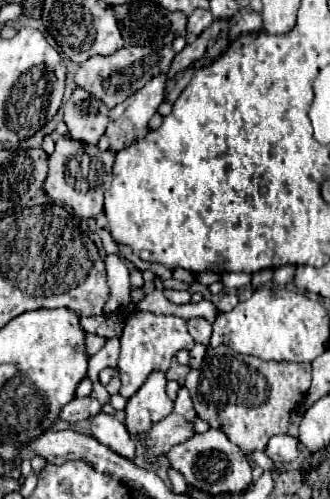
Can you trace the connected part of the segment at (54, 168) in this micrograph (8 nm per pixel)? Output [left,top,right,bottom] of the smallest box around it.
[41,135,115,219]

